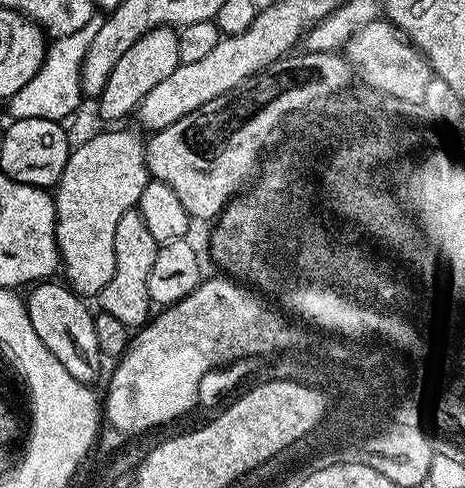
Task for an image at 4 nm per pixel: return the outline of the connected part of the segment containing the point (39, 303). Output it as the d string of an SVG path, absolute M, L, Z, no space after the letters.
M45 280L31 287L32 295L27 295L26 305L30 324L34 324L34 330L54 352L56 359L80 382L95 383L95 378L100 374L100 362L102 355L98 348L98 332L94 328L93 311L88 311L88 306L83 297L67 285L59 286L56 280Z

